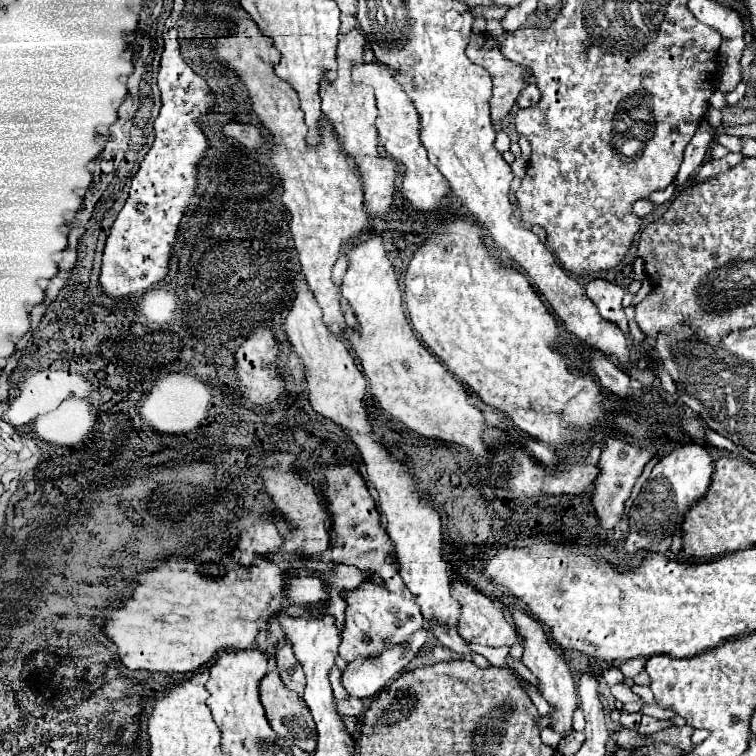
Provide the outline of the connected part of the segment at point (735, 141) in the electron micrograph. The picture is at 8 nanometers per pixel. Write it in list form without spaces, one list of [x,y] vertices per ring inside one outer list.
[[[721,135],[716,139],[716,142],[726,147],[730,152],[741,151],[741,138],[738,136]]]

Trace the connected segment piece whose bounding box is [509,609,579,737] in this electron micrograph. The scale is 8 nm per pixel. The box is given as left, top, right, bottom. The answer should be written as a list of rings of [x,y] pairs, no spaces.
[[[509,609],[513,619],[515,619],[515,625],[519,627],[519,635],[525,639],[523,641],[523,665],[537,677],[539,681],[539,691],[541,695],[547,699],[547,703],[551,705],[551,725],[549,729],[553,729],[555,733],[561,733],[563,737],[571,735],[575,729],[573,729],[573,711],[579,707],[577,705],[577,687],[575,687],[575,681],[573,681],[573,675],[569,671],[569,667],[565,665],[565,661],[557,655],[557,651],[547,643],[547,637],[539,625],[539,621],[535,621],[533,617],[529,617],[527,613],[523,611],[517,611],[517,609]]]

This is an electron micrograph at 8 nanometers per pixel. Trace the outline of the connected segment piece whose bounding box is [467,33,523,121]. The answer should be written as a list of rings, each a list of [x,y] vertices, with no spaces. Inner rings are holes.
[[[489,33],[471,35],[467,45],[467,57],[489,71],[493,79],[493,97],[491,97],[491,119],[503,119],[523,89],[523,67],[509,61],[495,39]]]

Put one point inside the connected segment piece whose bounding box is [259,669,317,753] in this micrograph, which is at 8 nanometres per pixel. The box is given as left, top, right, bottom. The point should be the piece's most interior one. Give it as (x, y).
(289, 716)

